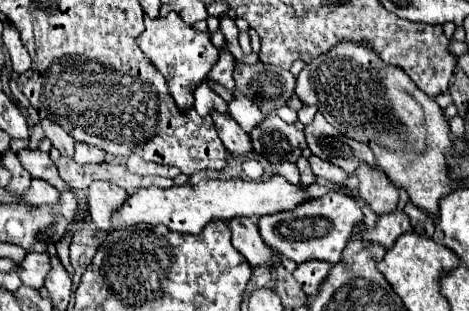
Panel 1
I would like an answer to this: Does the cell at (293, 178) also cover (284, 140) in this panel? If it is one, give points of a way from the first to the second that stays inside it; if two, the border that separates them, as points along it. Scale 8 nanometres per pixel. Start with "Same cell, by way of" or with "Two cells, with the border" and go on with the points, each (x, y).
Two cells, with the border (275, 165), (277, 163), (285, 161), (296, 163)

